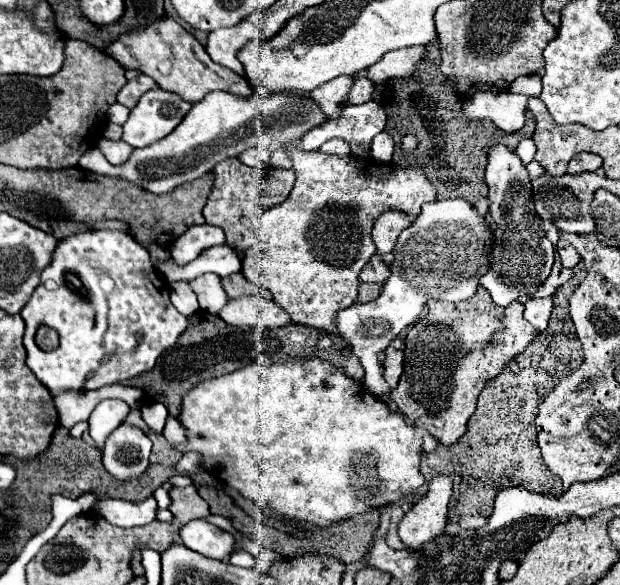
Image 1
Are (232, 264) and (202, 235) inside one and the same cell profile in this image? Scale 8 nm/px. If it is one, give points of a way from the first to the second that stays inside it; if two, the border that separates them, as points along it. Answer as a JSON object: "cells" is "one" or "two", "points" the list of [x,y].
{"cells":"two","points":[[171,259],[179,267],[184,267],[186,264],[196,260],[210,246],[226,244]]}

